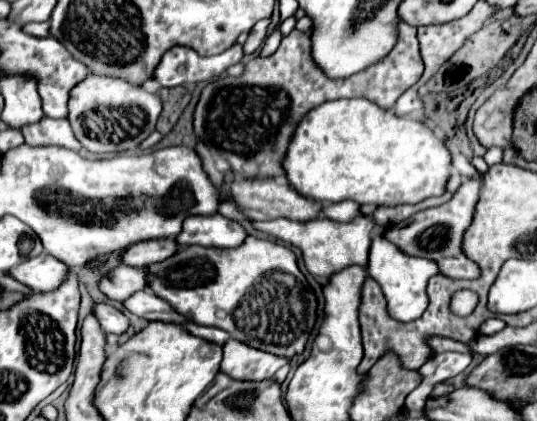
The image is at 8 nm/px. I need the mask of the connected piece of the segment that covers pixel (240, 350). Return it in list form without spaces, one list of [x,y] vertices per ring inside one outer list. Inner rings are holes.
[[[230,338],[224,344],[224,360],[220,372],[228,374],[234,380],[268,380],[278,368],[288,362],[288,358],[250,348]]]

